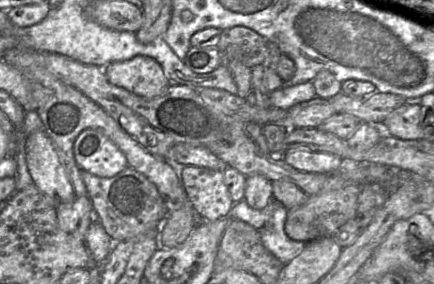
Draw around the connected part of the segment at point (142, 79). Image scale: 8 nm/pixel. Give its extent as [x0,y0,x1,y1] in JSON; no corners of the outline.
[104,56,170,96]

